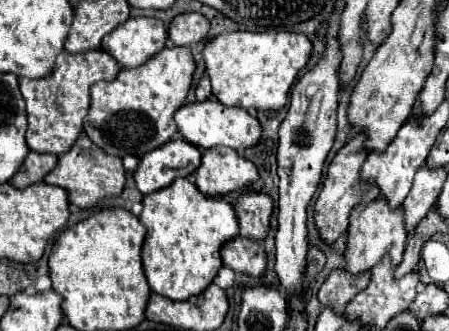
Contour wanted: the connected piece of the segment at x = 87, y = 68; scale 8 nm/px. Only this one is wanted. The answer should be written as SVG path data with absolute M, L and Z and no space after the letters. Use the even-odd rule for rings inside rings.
M93 49L87 53L73 55L69 51L63 51L59 59L55 61L55 69L49 77L43 79L19 79L21 93L27 103L27 145L31 151L37 153L53 153L63 155L67 153L77 137L83 133L85 117L89 113L91 105L91 87L97 81L113 81L121 71L121 65L115 63L115 59L105 49Z

